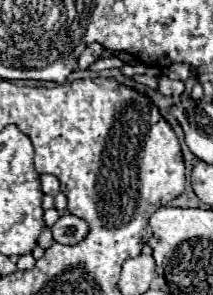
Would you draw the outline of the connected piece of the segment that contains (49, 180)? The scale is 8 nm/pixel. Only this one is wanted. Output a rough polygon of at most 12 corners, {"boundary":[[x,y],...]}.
{"boundary":[[40,175],[42,191],[54,197],[60,183],[54,175]]}

